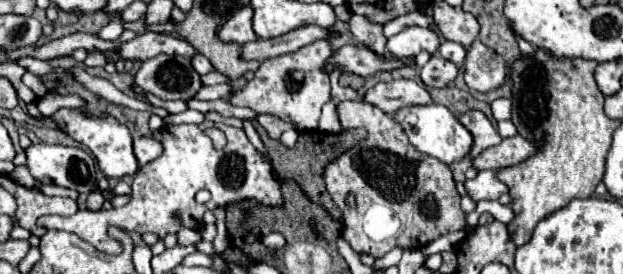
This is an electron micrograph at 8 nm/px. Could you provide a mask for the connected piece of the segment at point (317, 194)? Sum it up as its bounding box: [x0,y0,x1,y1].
[252,120,366,220]

